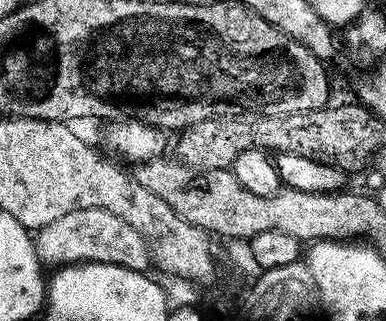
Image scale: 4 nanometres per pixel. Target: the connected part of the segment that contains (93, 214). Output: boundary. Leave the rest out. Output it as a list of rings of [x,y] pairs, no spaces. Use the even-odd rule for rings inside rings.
[[[78,209],[50,221],[41,231],[34,235],[36,251],[41,264],[71,265],[74,263],[116,263],[119,267],[147,272],[153,266],[146,241],[138,237],[131,225],[126,225],[122,217],[114,217],[106,209]]]

